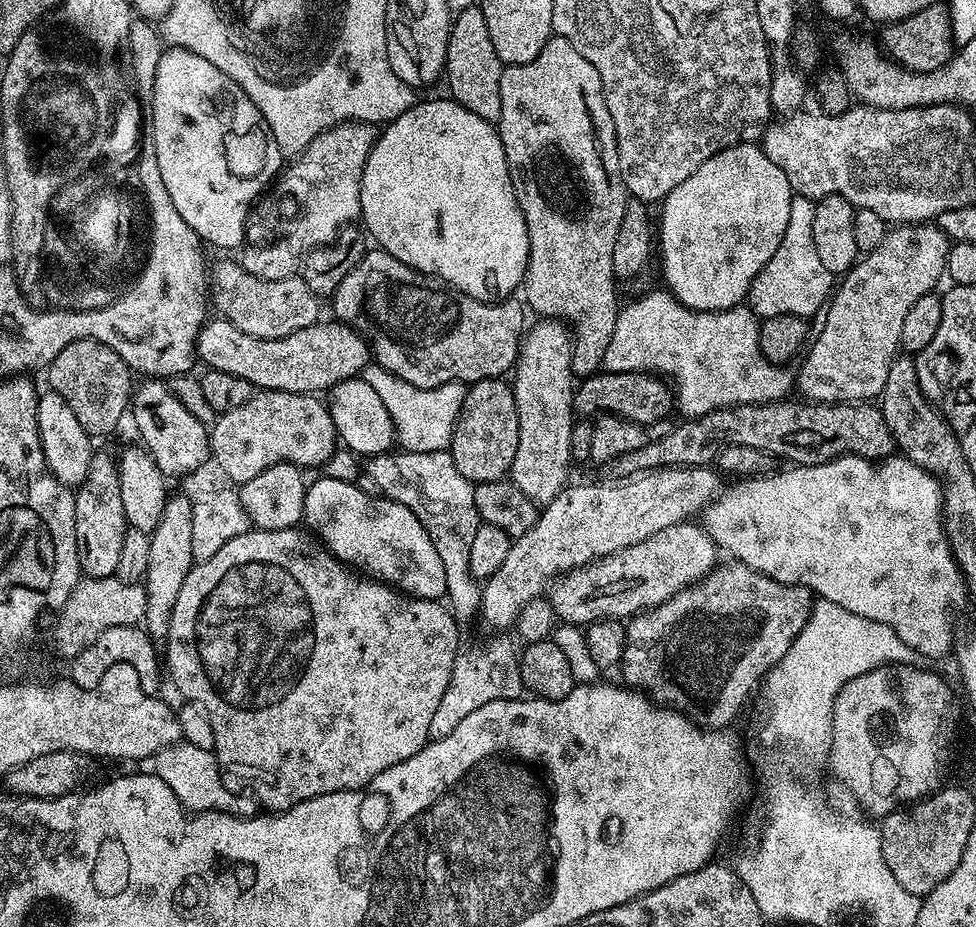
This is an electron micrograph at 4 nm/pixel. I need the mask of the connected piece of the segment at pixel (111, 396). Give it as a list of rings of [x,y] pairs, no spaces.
[[[75,340],[54,358],[54,362],[46,369],[48,375],[47,387],[53,392],[62,394],[74,410],[78,422],[82,422],[82,430],[86,430],[89,436],[99,438],[107,432],[112,432],[120,424],[120,419],[125,419],[130,408],[130,397],[134,391],[133,373],[128,363],[110,350],[102,342],[93,340]]]

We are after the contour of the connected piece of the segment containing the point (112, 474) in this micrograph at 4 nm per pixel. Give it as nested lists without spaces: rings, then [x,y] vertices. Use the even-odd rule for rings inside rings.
[[[93,451],[90,470],[86,478],[75,489],[76,497],[76,545],[78,546],[78,562],[80,571],[89,580],[115,576],[118,570],[118,561],[122,551],[122,541],[128,533],[128,519],[126,510],[122,510],[122,490],[118,487],[120,481],[120,465],[115,455],[108,452]]]

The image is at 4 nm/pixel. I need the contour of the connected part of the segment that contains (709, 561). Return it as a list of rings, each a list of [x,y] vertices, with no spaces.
[[[699,523],[666,526],[666,530],[658,530],[658,534],[634,546],[557,576],[550,585],[550,601],[561,621],[577,626],[605,618],[631,618],[638,612],[658,607],[683,588],[704,579],[717,567],[716,554],[717,544]]]

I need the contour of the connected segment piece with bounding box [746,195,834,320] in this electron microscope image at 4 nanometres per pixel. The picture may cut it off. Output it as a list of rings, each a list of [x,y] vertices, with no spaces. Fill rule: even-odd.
[[[793,195],[790,202],[790,222],[786,222],[786,234],[778,242],[778,250],[758,270],[758,278],[750,286],[746,297],[747,307],[760,320],[779,316],[812,317],[819,307],[829,303],[834,291],[834,273],[826,270],[818,259],[814,246],[814,210],[816,201],[805,196]]]

